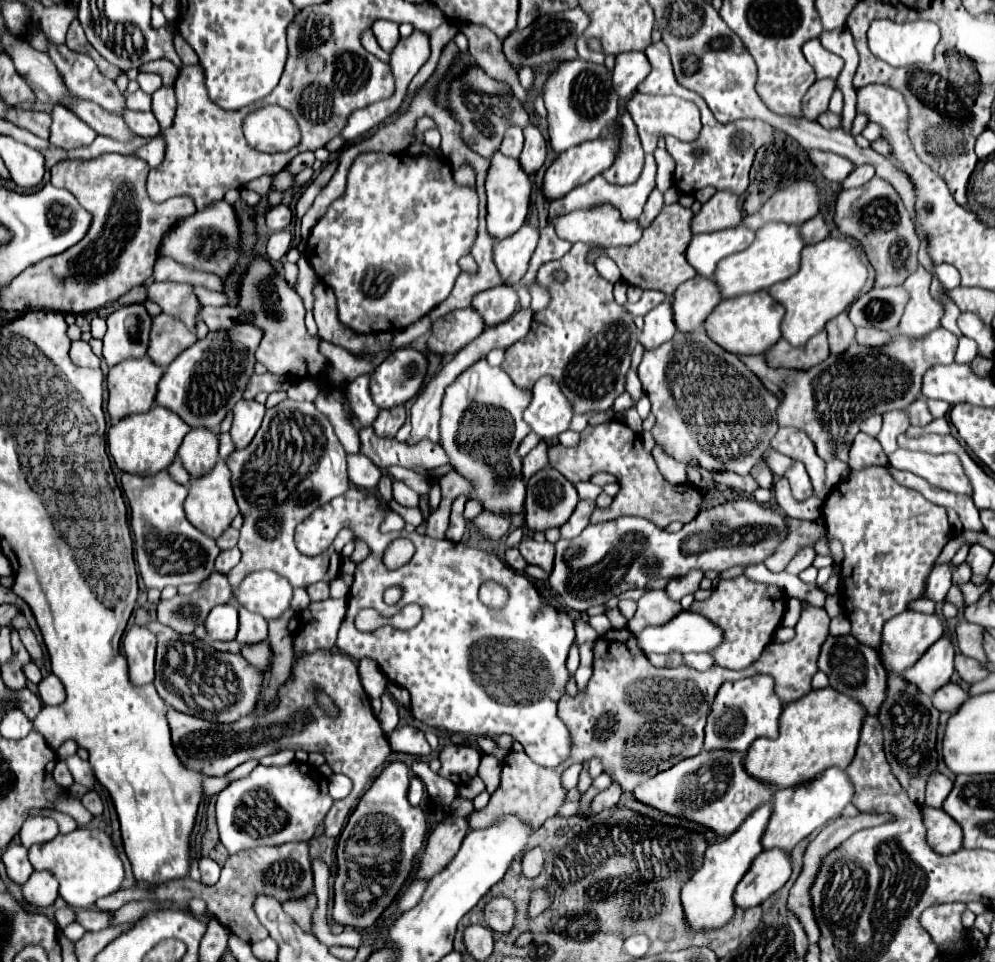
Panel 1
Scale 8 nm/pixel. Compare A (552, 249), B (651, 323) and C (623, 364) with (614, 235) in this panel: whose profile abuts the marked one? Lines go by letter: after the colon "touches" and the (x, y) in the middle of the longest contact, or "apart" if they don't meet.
A: touches (557, 235)
B: apart
C: touches (581, 241)

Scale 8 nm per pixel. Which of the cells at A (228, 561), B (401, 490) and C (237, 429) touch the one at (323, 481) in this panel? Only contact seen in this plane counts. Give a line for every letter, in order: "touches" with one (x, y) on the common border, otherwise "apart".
A: touches (239, 559)
B: apart
C: touches (255, 433)

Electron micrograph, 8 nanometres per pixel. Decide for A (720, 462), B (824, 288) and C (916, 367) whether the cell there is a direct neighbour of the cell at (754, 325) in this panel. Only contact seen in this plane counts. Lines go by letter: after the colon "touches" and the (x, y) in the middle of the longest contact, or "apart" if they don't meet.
A: touches (718, 343)
B: touches (782, 305)
C: touches (751, 354)

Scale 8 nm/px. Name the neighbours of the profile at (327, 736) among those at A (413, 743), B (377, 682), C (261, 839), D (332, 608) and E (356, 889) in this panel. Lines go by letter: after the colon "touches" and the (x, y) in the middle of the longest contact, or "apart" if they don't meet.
A: touches (388, 742)
B: touches (361, 681)
C: touches (327, 811)
D: touches (313, 651)
E: touches (355, 806)

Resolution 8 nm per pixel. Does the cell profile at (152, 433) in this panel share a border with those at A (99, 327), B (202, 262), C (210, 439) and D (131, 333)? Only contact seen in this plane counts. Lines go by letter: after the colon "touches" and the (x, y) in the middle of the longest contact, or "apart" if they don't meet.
A: apart
B: apart
C: touches (182, 440)
D: apart

